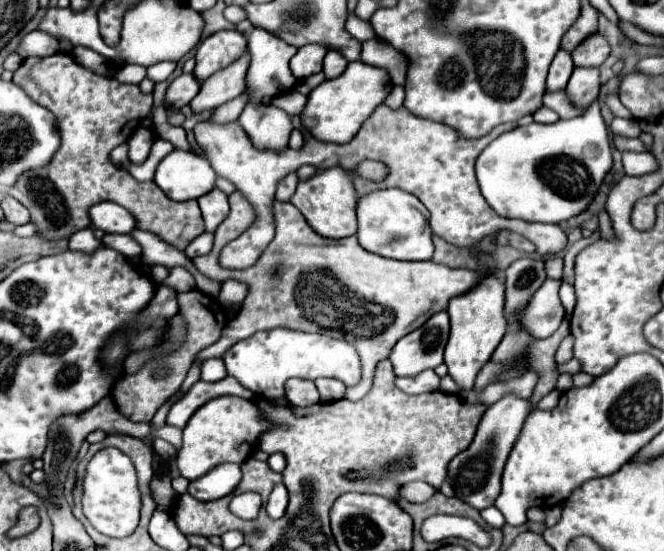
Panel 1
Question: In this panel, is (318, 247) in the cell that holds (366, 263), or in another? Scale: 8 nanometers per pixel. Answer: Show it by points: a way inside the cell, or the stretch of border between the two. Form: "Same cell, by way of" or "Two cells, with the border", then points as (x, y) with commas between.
Same cell, by way of (342, 260)

